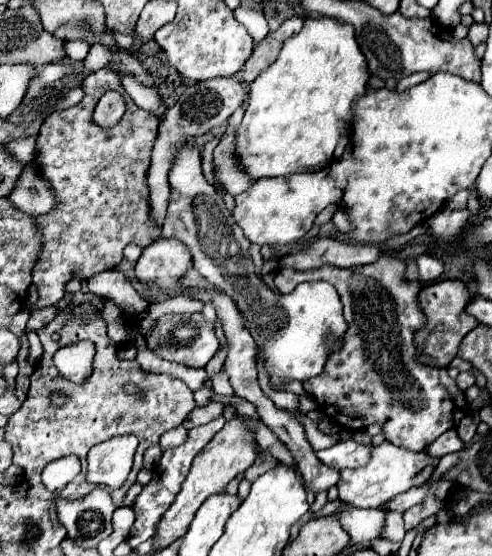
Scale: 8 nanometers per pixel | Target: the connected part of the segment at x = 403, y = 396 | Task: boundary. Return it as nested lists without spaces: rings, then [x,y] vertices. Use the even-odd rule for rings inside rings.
[[[382,254],[380,260],[354,268],[328,264],[316,270],[282,268],[274,276],[274,284],[282,294],[288,294],[300,282],[326,280],[338,290],[344,304],[348,330],[338,352],[330,352],[322,374],[302,382],[306,394],[314,396],[326,415],[343,428],[362,430],[380,422],[388,442],[418,452],[442,432],[456,428],[468,414],[468,406],[464,392],[448,376],[448,368],[418,362],[414,332],[426,324],[426,314],[418,302],[422,284],[408,282],[404,268],[402,260]]]

